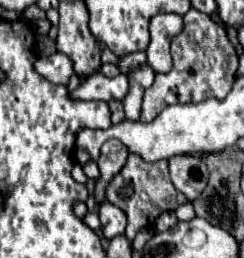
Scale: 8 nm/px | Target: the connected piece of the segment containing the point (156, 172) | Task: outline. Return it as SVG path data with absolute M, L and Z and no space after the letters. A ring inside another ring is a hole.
M130 154L126 166L120 170L120 174L116 174L116 178L112 178L112 182L108 184L106 190L106 200L110 204L114 204L116 208L120 208L126 214L128 226L124 236L132 242L136 232L140 228L148 228L154 224L154 220L166 212L166 210L174 210L180 204L186 202L186 196L180 194L168 176L168 160L160 160L160 162L144 162L138 154ZM146 194L146 198L144 198ZM158 202L164 202L164 206L156 206Z

